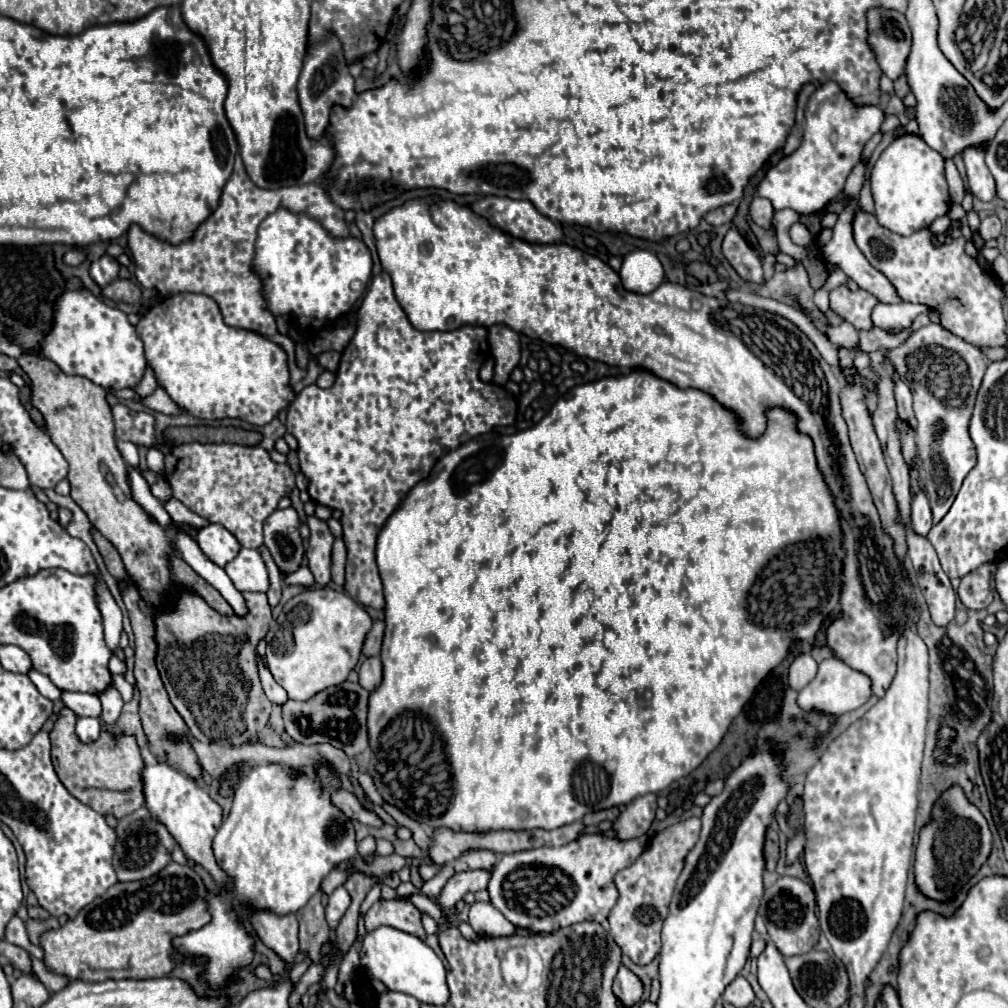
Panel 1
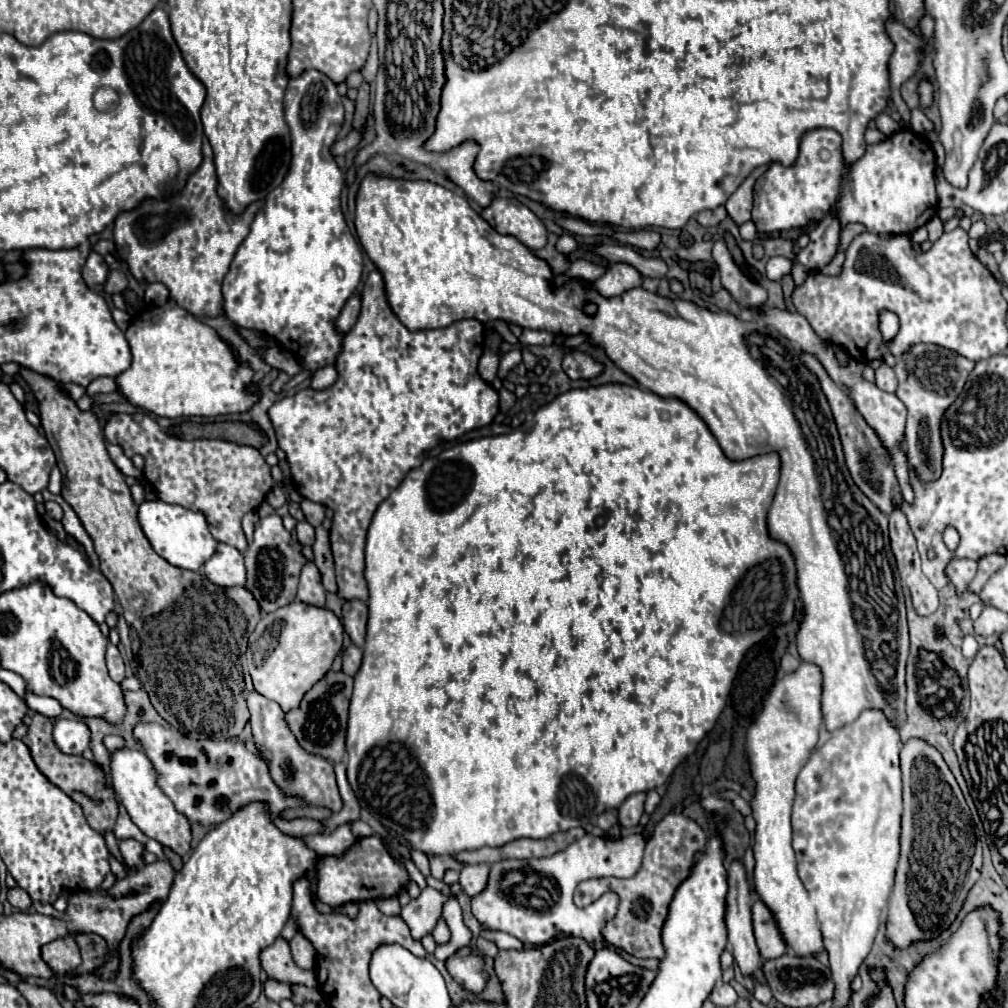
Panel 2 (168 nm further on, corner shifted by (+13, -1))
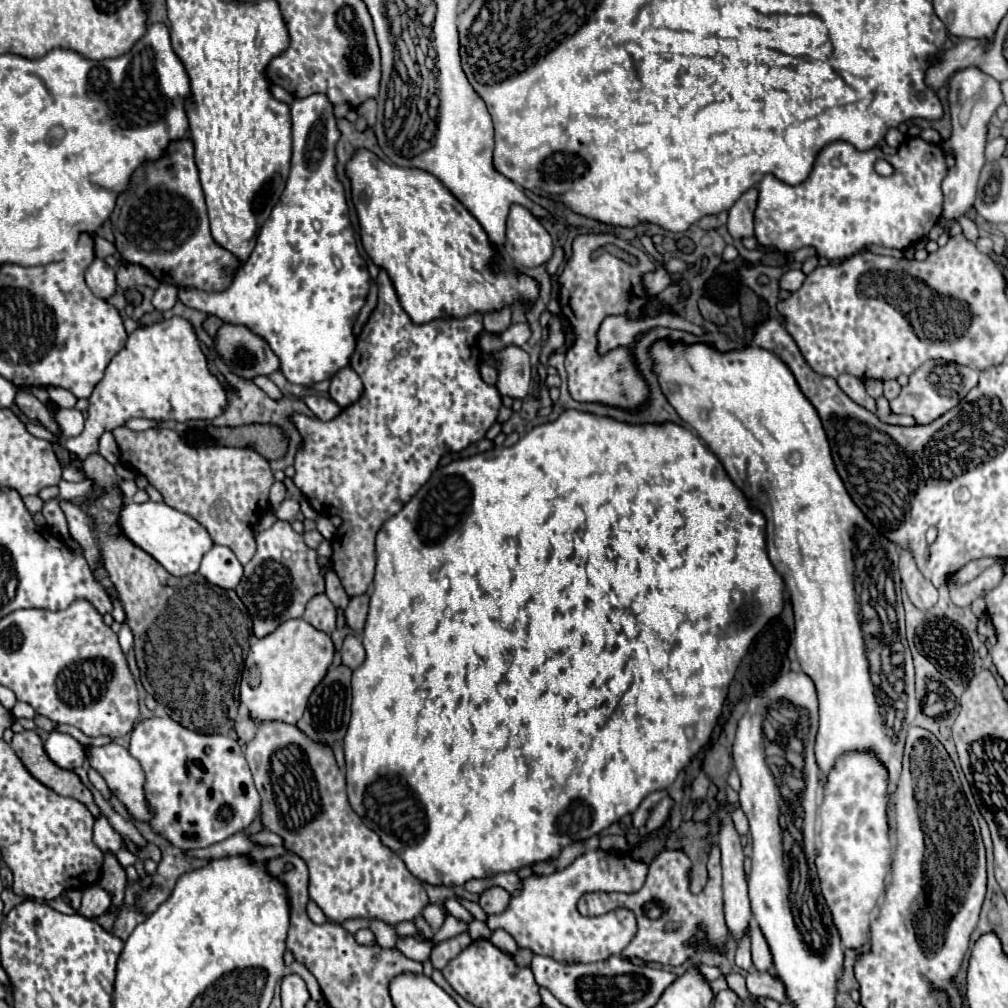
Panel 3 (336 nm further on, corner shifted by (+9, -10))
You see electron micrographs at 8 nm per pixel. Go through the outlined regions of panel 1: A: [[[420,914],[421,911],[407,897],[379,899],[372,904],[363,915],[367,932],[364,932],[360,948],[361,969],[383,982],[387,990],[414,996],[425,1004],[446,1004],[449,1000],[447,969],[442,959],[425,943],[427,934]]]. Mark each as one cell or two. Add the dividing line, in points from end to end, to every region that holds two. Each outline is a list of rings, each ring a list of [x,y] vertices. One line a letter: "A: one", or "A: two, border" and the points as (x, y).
A: two, border (367, 931), (379, 925), (391, 925), (417, 935), (424, 941)

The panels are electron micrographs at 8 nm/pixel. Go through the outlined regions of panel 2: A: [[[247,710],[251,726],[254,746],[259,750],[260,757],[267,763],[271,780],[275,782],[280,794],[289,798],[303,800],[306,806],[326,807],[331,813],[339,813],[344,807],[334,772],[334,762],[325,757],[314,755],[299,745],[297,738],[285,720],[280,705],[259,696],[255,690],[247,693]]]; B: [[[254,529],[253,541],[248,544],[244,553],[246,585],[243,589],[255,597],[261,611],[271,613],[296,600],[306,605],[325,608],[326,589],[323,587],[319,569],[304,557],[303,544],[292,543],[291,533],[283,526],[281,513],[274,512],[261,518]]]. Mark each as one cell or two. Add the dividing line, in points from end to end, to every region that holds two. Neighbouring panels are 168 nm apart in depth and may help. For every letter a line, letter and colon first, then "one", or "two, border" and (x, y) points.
A: one
B: two, border (308, 560), (300, 570), (295, 595), (296, 599)

